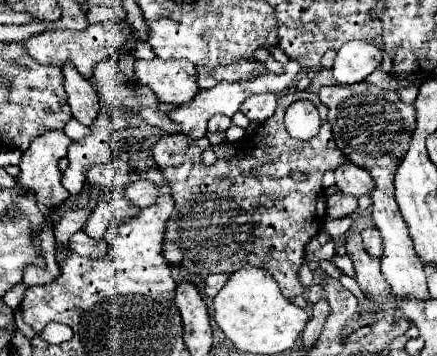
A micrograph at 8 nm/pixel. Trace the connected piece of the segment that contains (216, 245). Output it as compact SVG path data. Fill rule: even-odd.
M313 92L283 94L277 102L275 114L269 120L261 122L259 130L253 136L247 136L241 142L235 142L229 146L227 144L213 146L215 158L217 158L213 166L205 166L201 162L201 154L207 148L211 148L211 142L207 140L207 136L193 140L193 138L187 138L185 134L167 134L153 146L153 158L161 166L161 172L169 174L173 198L175 198L175 210L165 230L165 258L169 260L169 264L179 264L189 274L199 274L199 276L209 276L213 272L233 274L241 270L243 266L265 268L267 272L273 274L281 292L289 300L303 294L307 288L299 282L299 268L305 262L305 246L313 236L321 232L321 226L325 226L325 218L327 218L321 176L327 170L337 168L341 160L347 160L345 154L335 146L333 132L327 122L325 104ZM301 98L313 100L313 104L321 112L321 132L307 142L289 138L283 126L283 114L287 106L293 100L301 100ZM293 170L307 172L309 178L305 182L297 182L291 176Z

